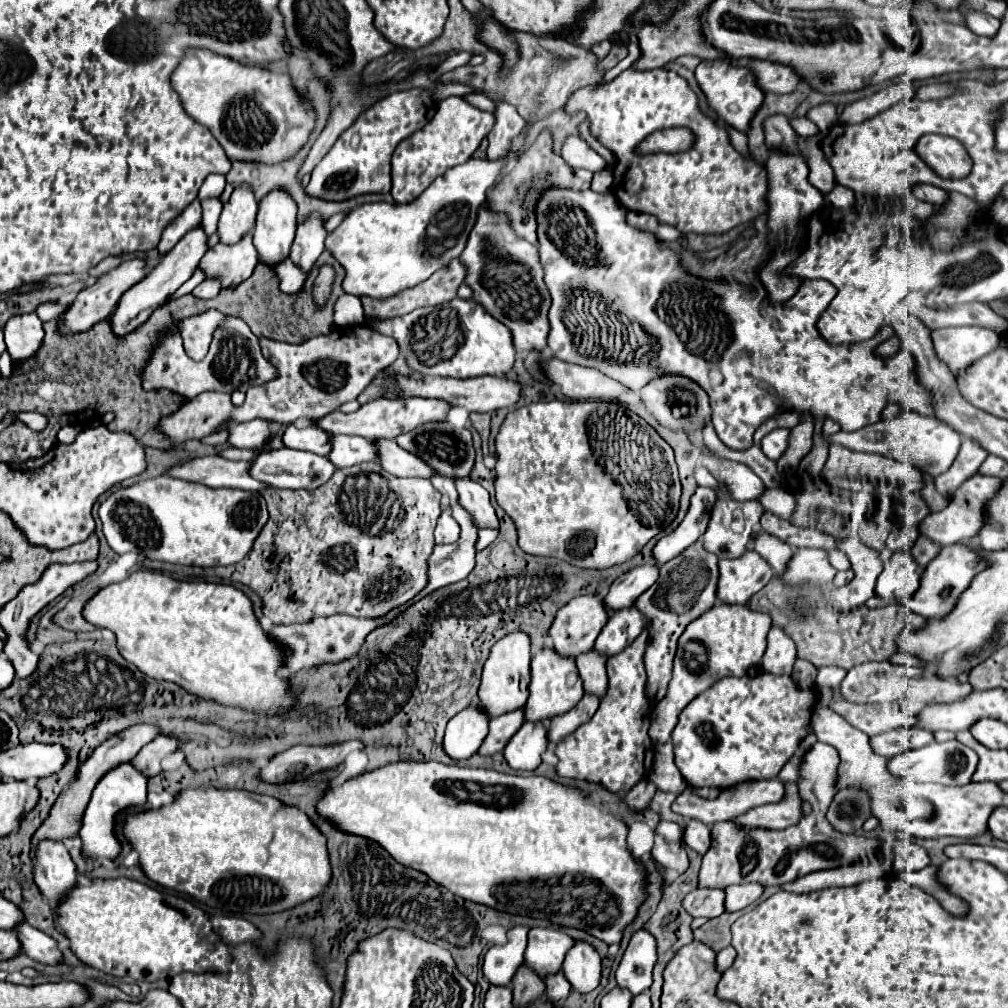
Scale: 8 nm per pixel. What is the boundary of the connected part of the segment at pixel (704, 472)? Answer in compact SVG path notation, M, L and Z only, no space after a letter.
M696 467L694 470L694 475L698 485L714 487L714 489L718 491L718 495L720 495L720 487L718 487L717 480L710 474L710 472L706 468Z

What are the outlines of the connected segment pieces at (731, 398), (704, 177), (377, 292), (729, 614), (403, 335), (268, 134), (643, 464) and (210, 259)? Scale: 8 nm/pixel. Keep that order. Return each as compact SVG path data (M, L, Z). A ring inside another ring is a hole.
M556 189L554 193L546 193L546 197L542 201L538 201L538 239L540 239L540 261L544 265L544 281L552 293L552 307L550 307L550 337L548 337L548 347L552 349L554 357L562 359L562 361L570 361L570 363L578 363L578 365L586 365L586 367L594 367L602 373L606 373L608 377L614 377L616 381L620 381L622 385L638 391L642 385L646 385L646 381L650 381L650 377L654 377L654 373L682 373L690 379L694 379L700 387L706 389L708 397L710 397L710 405L712 405L712 419L714 419L714 429L718 433L718 439L732 451L744 451L750 449L754 445L752 435L754 431L768 419L772 417L776 411L780 409L800 409L806 415L812 417L832 417L836 423L840 423L840 427L844 431L858 431L866 425L872 425L880 419L882 409L888 401L898 401L906 411L914 411L914 413L922 413L922 415L934 415L932 413L932 393L928 393L928 389L924 389L918 379L916 379L916 369L914 369L914 357L910 351L900 349L896 355L882 359L880 355L876 355L876 347L880 343L884 343L888 337L894 335L894 329L884 323L882 329L864 343L858 345L828 345L818 329L816 323L820 319L820 315L826 311L826 307L830 305L830 301L834 299L834 285L830 281L822 281L822 279L806 279L798 293L794 297L790 297L784 303L770 303L770 297L764 289L762 283L758 285L744 285L740 281L734 281L730 277L726 279L700 279L696 275L690 275L688 269L682 265L680 255L670 249L668 245L664 245L654 233L650 231L642 231L638 227L632 227L626 221L628 211L610 211L604 209L604 195L598 193L588 193L588 191L568 191L568 189ZM576 211L584 211L584 217L578 219ZM586 293L590 293L590 317L586 315ZM646 357L650 361L656 361L660 365L646 365Z
M628 67L616 79L608 83L596 83L574 91L566 105L566 113L572 115L576 111L586 113L590 121L590 133L596 137L604 147L608 147L618 163L614 169L614 195L616 199L630 211L652 213L660 219L660 223L670 223L678 227L682 233L724 233L740 223L748 223L750 219L758 217L768 209L766 203L766 169L752 159L742 159L740 153L732 147L728 131L718 121L706 117L698 109L698 99L694 91L688 87L686 79L680 77L676 71L666 69L650 69L638 71L636 67ZM666 127L690 127L696 135L696 143L686 153L654 153L648 157L636 157L634 147L646 135L666 129Z
M534 121L524 123L524 129L512 139L508 153L502 159L490 161L472 157L434 179L414 201L406 205L378 201L364 203L362 207L350 211L326 237L326 247L346 269L342 283L344 291L358 297L370 295L384 299L426 281L450 259L460 257L466 247L468 233L476 223L478 209L486 199L486 191L516 161L518 151L526 145L532 123Z
M716 603L698 619L686 625L678 639L678 651L674 657L672 679L662 701L654 707L654 717L650 725L650 737L654 743L670 741L670 733L678 721L680 711L702 691L706 691L714 681L728 675L746 675L752 665L762 661L766 651L766 635L772 627L768 613L750 609L748 605L726 605Z
M452 299L434 307L420 307L408 315L372 323L374 329L394 337L408 365L422 375L468 379L478 375L506 375L514 365L514 339L504 323L494 319L482 305Z
M190 47L184 51L170 83L190 117L210 129L228 159L278 163L290 159L314 127L314 111L290 85L290 77L264 67L244 65L210 49Z
M540 401L506 415L496 435L496 501L512 517L524 553L606 569L634 557L678 511L680 479L672 447L640 415L616 401Z
M250 231L234 245L216 243L214 247L210 247L200 261L200 267L206 271L206 277L218 275L222 287L234 287L252 275L256 263L258 251L252 243Z

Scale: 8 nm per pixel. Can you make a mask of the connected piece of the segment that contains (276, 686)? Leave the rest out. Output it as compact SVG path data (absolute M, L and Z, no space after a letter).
M140 569L136 573L132 573L130 577L126 577L124 581L120 583L112 583L104 589L98 591L96 597L92 597L92 601L86 603L86 609L84 609L84 617L96 625L96 627L106 627L110 631L116 633L118 637L118 651L122 653L122 657L126 661L130 661L132 665L136 665L142 673L146 673L148 677L154 677L154 679L162 679L162 681L172 681L176 685L180 685L186 693L190 695L196 695L200 699L206 699L206 701L214 701L214 703L220 703L220 705L226 705L226 707L240 707L244 711L250 711L250 713L258 713L258 715L286 715L290 713L296 703L298 703L298 693L296 689L292 687L290 679L282 677L280 675L280 669L284 667L286 659L290 657L290 649L286 649L282 643L274 641L258 623L254 611L252 611L252 601L236 587L232 585L224 585L224 583L206 583L206 581L178 581L178 579L172 579L168 575L162 575L162 573L154 573L154 571L148 571L148 569Z

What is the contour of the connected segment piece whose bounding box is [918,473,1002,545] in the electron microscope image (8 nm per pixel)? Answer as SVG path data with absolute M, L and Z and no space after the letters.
M974 475L970 477L956 493L954 497L950 499L950 505L940 511L940 513L932 513L930 517L924 519L924 523L918 525L920 529L920 535L940 543L940 545L950 545L950 543L956 543L958 539L964 539L964 537L974 537L978 533L978 529L982 527L982 519L984 519L984 505L990 497L994 497L994 493L1000 489L1000 483L1002 479L998 477L984 477L984 475Z

